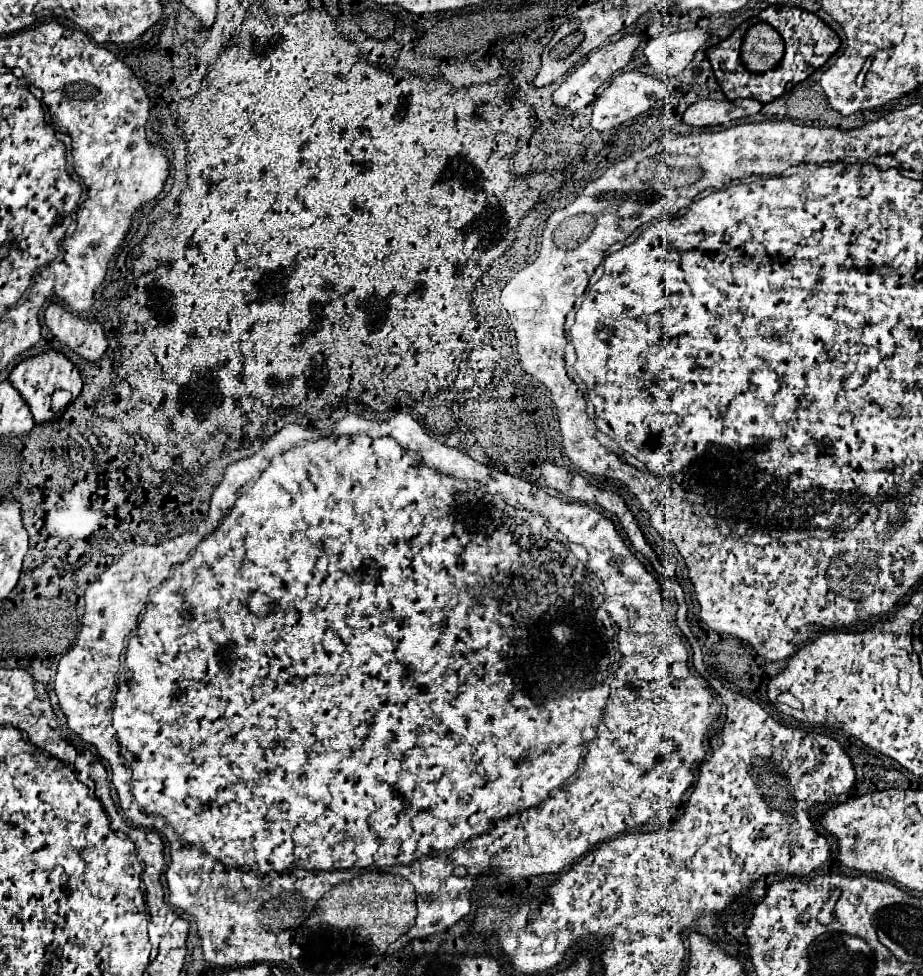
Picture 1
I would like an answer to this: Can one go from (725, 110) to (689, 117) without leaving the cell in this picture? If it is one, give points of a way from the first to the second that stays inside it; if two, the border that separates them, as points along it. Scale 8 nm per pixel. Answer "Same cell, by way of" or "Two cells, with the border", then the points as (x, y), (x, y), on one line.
Same cell, by way of (707, 113)

